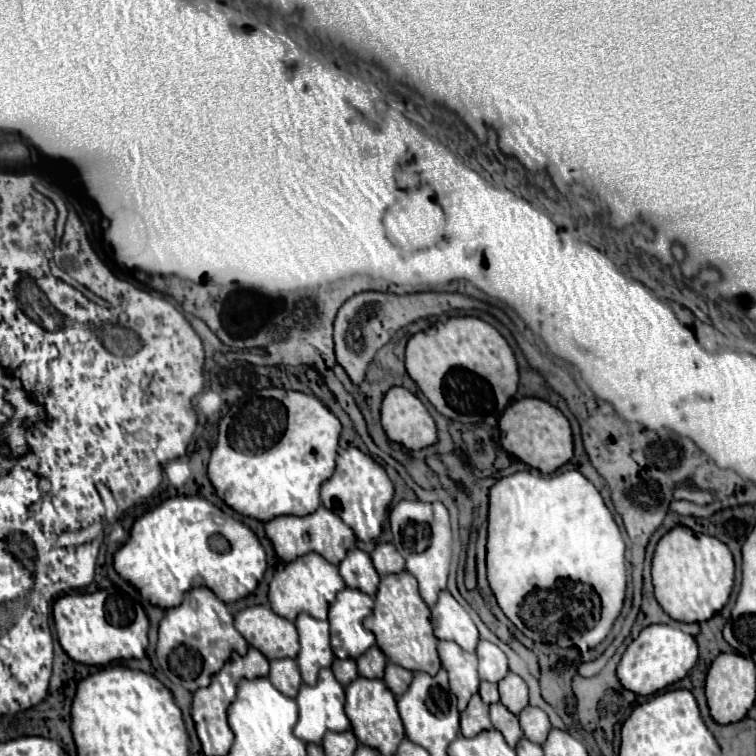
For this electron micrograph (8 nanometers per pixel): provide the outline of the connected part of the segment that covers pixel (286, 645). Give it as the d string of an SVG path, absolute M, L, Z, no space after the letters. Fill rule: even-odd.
M250 606L236 614L234 626L250 646L260 650L268 660L296 658L300 652L294 622L278 616L272 608Z

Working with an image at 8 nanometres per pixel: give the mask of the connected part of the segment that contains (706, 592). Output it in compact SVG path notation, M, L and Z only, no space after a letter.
M676 526L664 534L652 560L654 596L662 610L678 622L706 622L718 614L730 598L734 586L734 560L724 542L708 534L694 534L686 526Z

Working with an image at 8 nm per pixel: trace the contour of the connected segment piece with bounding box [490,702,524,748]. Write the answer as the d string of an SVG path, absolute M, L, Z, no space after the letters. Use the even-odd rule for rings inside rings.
M492 704L490 706L490 718L492 718L492 726L504 736L504 740L516 748L516 744L524 738L524 732L520 728L518 716L512 714L504 704Z

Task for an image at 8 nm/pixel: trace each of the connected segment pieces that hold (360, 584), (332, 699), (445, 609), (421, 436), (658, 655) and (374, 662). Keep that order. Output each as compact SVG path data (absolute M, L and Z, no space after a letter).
M352 548L338 568L340 568L340 576L344 578L346 586L358 588L358 590L366 592L368 596L376 594L380 578L378 578L378 572L366 552Z
M322 668L318 674L318 682L314 686L302 684L296 704L300 704L300 722L294 728L294 734L306 744L322 744L322 738L328 730L346 732L350 730L350 720L344 712L344 686L334 678L330 668Z
M448 590L440 592L438 604L432 608L432 620L436 622L434 636L438 640L452 640L466 652L476 652L478 628Z
M390 388L384 396L382 428L392 442L408 450L422 450L438 440L428 408L406 388Z
M652 624L640 632L636 640L626 648L620 664L618 678L622 686L634 694L650 696L678 680L682 680L698 660L698 644L690 634L684 634L678 628L666 624Z
M378 646L370 648L370 652L364 652L358 660L358 674L364 678L382 678L386 668L386 656Z

